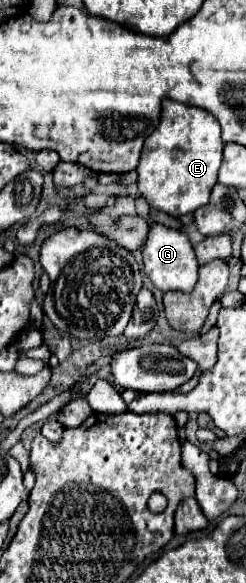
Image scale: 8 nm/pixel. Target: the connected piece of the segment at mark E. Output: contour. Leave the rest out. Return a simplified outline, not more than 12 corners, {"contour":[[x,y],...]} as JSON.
{"contour":[[166,99],[136,169],[140,195],[172,217],[208,203],[220,125]]}

